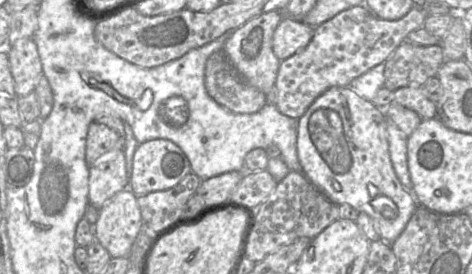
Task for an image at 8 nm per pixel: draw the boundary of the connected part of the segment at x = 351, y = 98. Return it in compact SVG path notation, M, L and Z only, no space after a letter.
M347 86L343 87L331 87L322 93L315 101L309 106L305 113L296 120L296 133L297 133L297 155L302 167L302 172L306 178L322 193L324 193L332 202L336 204L347 203L360 212L367 213L373 220L375 230L380 236L380 239L393 243L403 232L414 211L416 210L418 203L416 198L409 193L400 182L391 162L389 152L389 141L387 136L387 117L384 109L375 106L370 100L366 100Z

